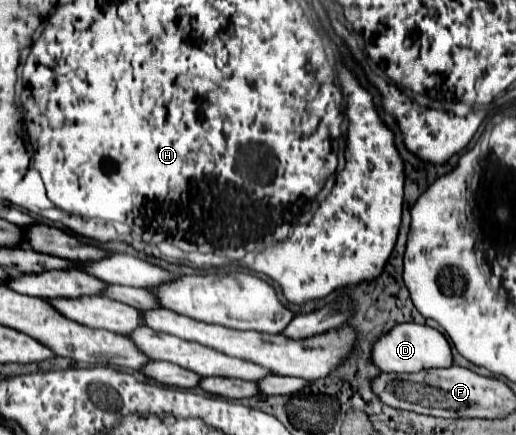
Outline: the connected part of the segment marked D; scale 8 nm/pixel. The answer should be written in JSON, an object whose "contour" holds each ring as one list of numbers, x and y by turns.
{"contour":[[399,323,391,331,383,333,371,347,371,363,379,371,393,373,415,373,431,367,451,367,453,357,447,339,433,327,417,323]]}

